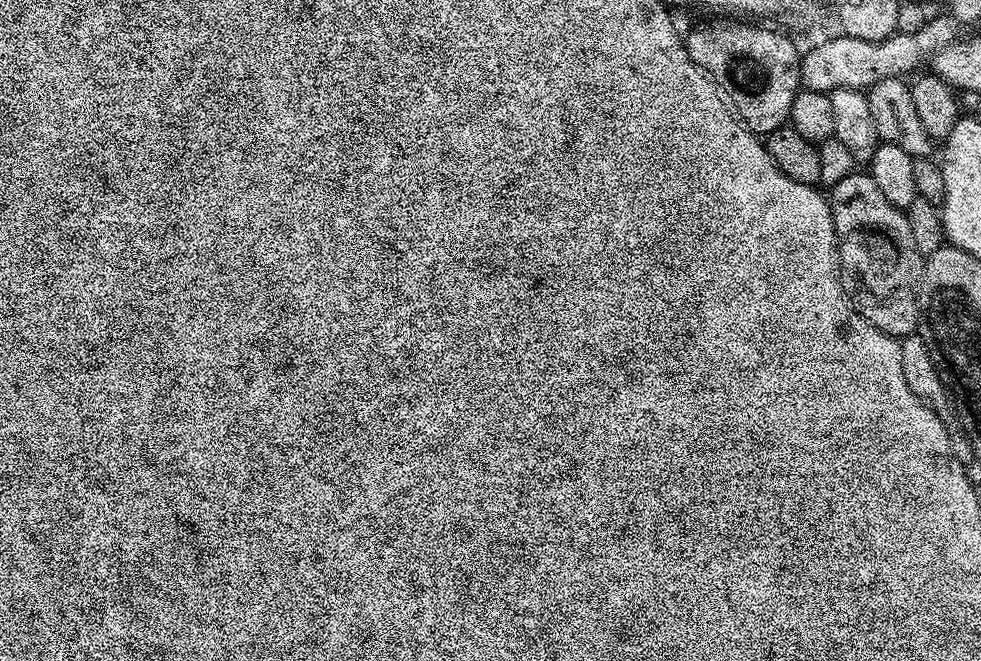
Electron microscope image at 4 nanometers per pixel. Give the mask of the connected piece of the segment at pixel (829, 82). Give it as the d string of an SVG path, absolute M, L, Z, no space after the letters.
M944 14L944 16L933 15L922 26L922 30L914 30L913 32L902 32L897 30L893 32L891 36L887 36L886 39L880 41L869 40L867 38L863 38L860 35L839 34L840 36L834 37L833 40L824 40L821 42L821 44L814 45L808 53L805 51L803 55L801 55L800 83L803 85L803 87L809 88L810 90L818 90L819 92L826 92L831 94L832 91L834 91L836 88L859 88L861 90L867 90L874 87L874 85L876 85L878 82L882 82L886 78L894 78L895 76L899 76L901 78L907 77L906 74L908 71L918 67L922 63L925 65L931 59L934 53L940 49L944 49L948 44L953 44L958 38L958 32L956 32L956 28L958 28L957 21L953 20L951 15Z

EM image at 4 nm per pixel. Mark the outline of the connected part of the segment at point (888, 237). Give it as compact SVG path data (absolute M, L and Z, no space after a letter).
M849 174L846 178L842 178L842 182L838 182L835 187L830 190L830 203L832 205L832 221L834 222L834 230L836 231L836 251L838 253L838 271L840 273L840 285L844 291L852 309L858 314L862 314L862 318L866 318L878 330L882 330L887 336L895 336L903 338L913 335L917 331L916 323L921 323L922 313L920 310L920 275L924 272L924 260L920 252L914 246L914 234L910 234L910 222L907 215L901 209L895 208L890 202L886 202L886 198L882 195L882 190L878 190L878 186L873 182L871 175L856 176L857 174Z

